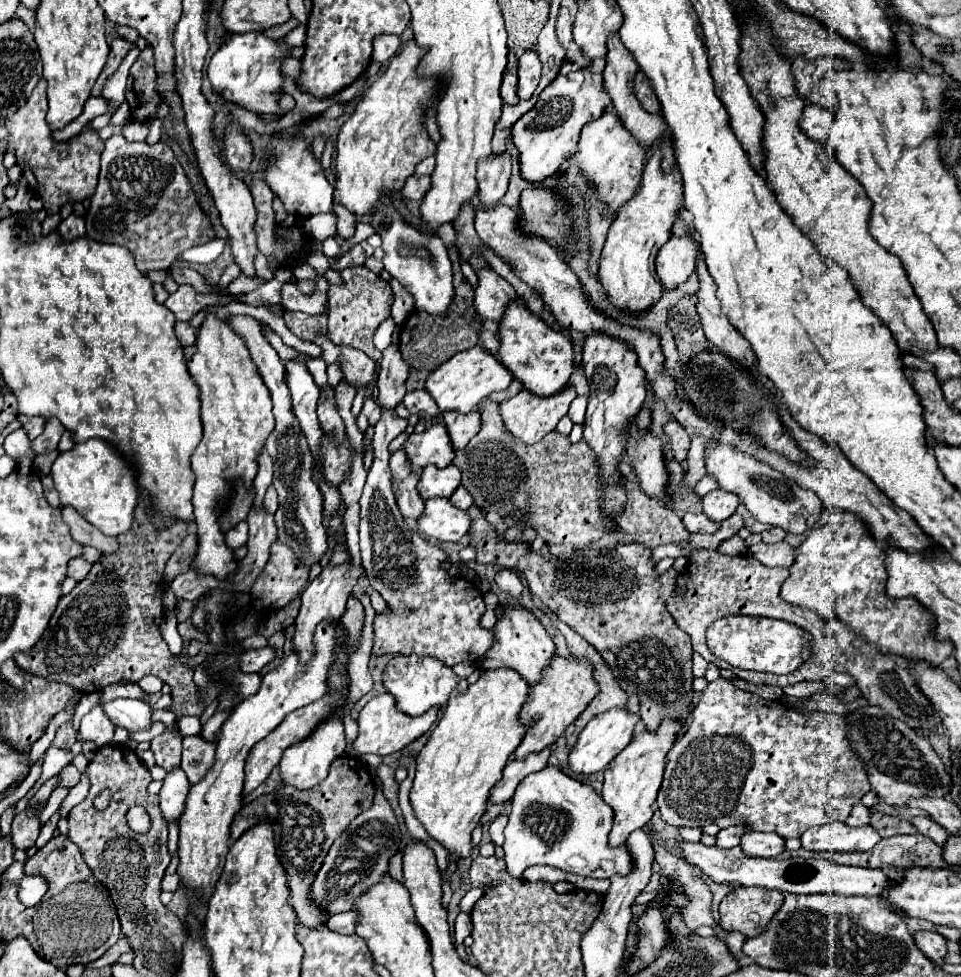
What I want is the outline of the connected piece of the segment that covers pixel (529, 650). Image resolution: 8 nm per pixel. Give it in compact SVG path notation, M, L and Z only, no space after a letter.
M498 602L498 608L502 610L502 618L496 622L494 630L494 646L482 656L480 664L482 668L494 668L494 666L508 666L516 670L530 686L540 682L542 668L548 666L550 658L554 656L554 642L548 636L548 632L542 628L540 620L524 608L520 602L510 604L510 602Z

